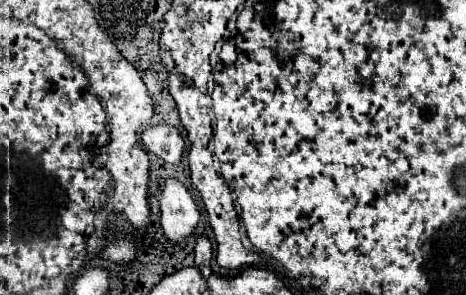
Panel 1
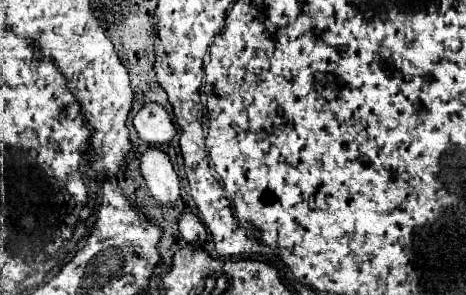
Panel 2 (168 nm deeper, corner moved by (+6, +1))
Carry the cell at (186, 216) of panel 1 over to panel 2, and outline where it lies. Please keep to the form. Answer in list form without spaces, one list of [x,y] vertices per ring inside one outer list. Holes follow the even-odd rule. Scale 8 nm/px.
[[[148,148],[140,156],[140,172],[146,180],[152,196],[160,204],[170,204],[180,198],[180,182],[172,168],[172,162],[166,152],[160,148]]]

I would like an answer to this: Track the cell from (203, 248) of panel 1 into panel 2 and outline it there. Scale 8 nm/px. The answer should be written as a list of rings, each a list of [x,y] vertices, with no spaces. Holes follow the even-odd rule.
[[[190,212],[182,214],[178,220],[178,230],[180,230],[180,236],[194,246],[202,246],[206,242],[204,224],[200,222],[200,218],[196,214],[190,214]]]

